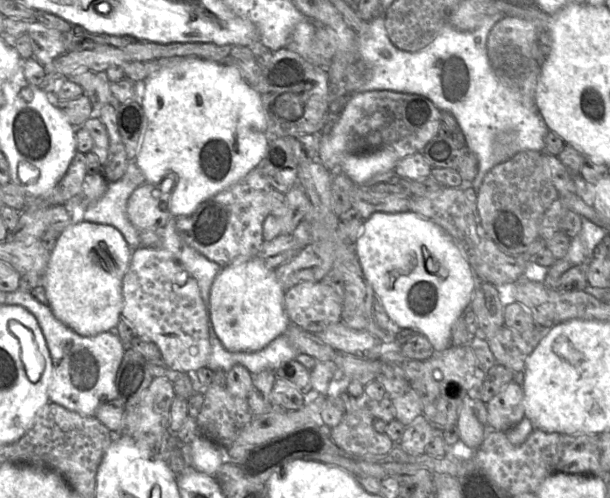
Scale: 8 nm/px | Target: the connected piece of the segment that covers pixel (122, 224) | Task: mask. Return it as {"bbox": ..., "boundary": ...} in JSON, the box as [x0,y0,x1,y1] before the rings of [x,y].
{"bbox":[84,179,140,249],"boundary":[[[121,179],[109,182],[105,194],[85,209],[84,221],[114,226],[132,249],[140,247],[140,232],[127,215],[128,199],[136,188],[133,183]]]}

